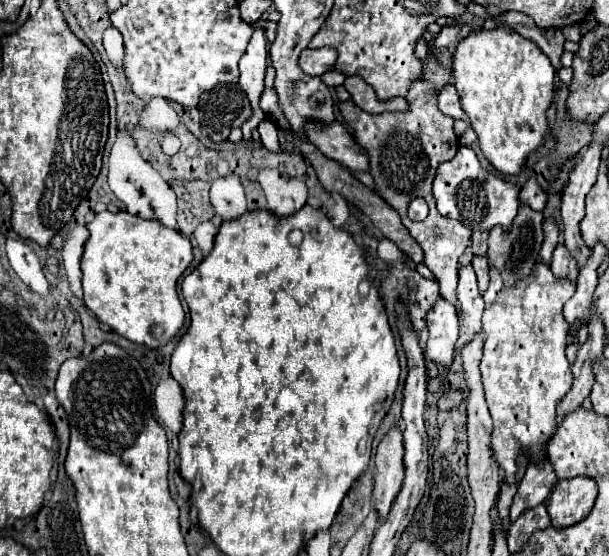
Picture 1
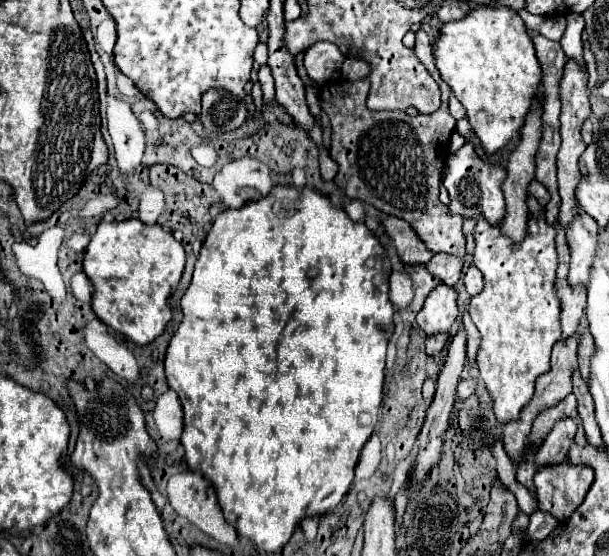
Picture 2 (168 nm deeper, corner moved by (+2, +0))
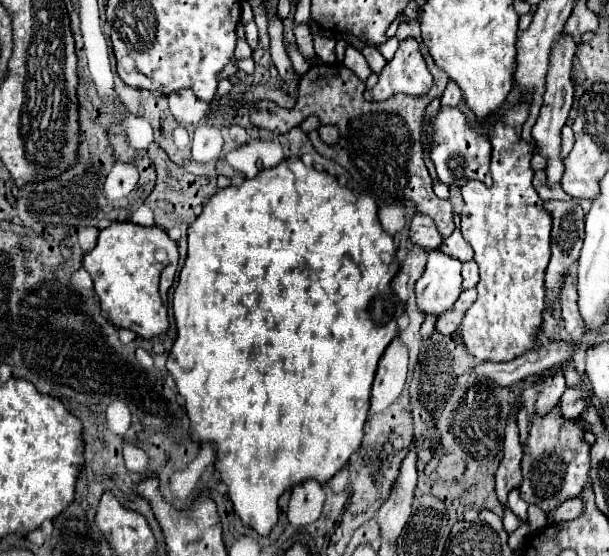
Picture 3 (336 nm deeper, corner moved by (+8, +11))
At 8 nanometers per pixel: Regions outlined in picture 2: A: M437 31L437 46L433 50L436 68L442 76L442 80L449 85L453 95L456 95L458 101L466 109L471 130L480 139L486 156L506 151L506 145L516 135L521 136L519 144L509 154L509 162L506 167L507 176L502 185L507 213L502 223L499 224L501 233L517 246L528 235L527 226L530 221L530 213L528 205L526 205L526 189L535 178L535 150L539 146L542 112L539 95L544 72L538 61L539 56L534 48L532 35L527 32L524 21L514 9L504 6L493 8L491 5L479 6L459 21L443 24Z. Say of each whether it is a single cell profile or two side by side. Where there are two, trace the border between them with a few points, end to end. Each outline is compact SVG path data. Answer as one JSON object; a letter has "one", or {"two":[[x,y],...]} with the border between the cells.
{"A":{"two":[[538,95],[528,115],[519,134]]}}

